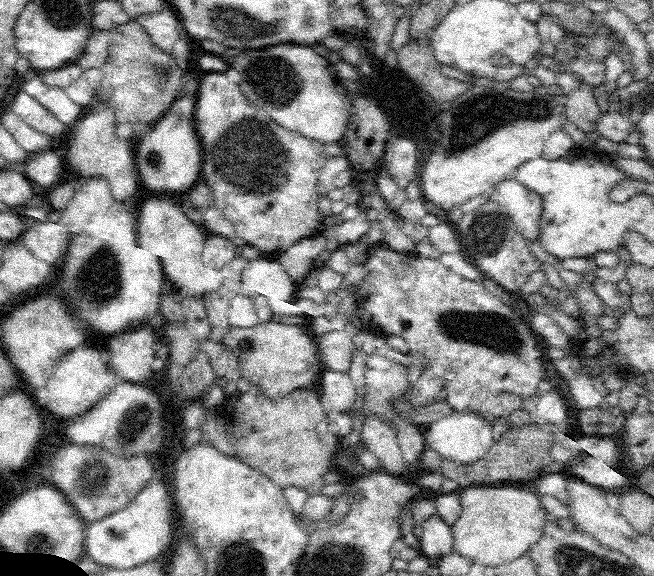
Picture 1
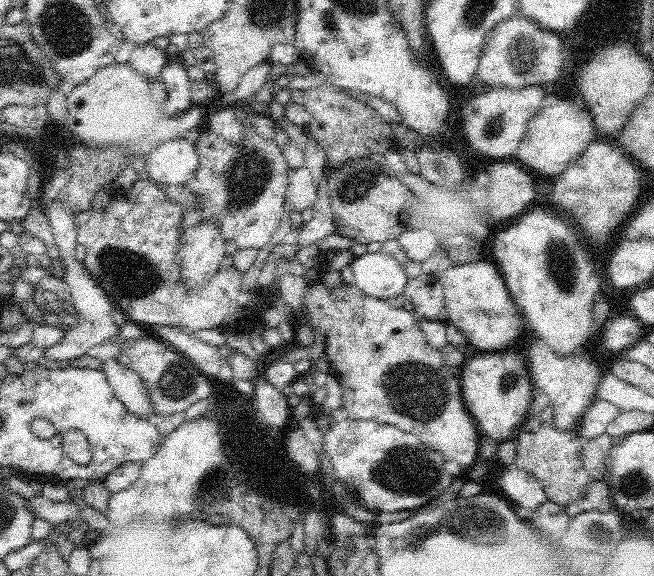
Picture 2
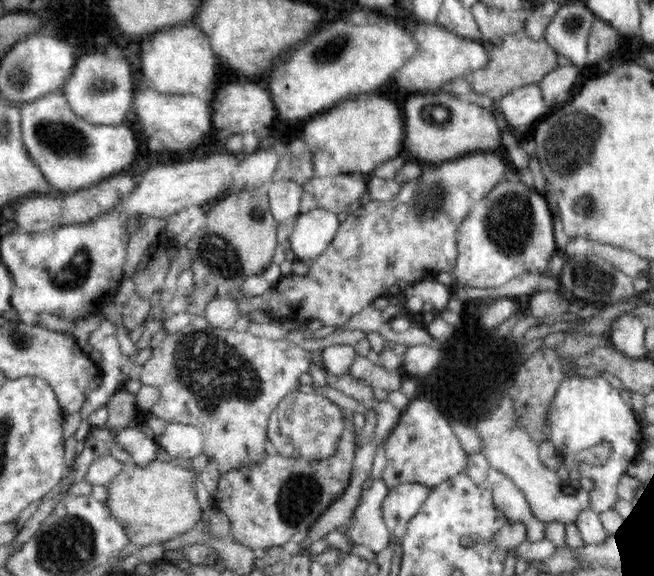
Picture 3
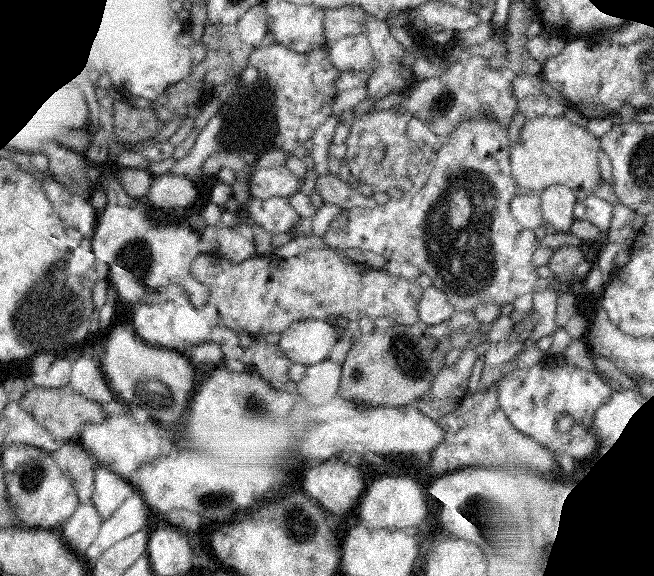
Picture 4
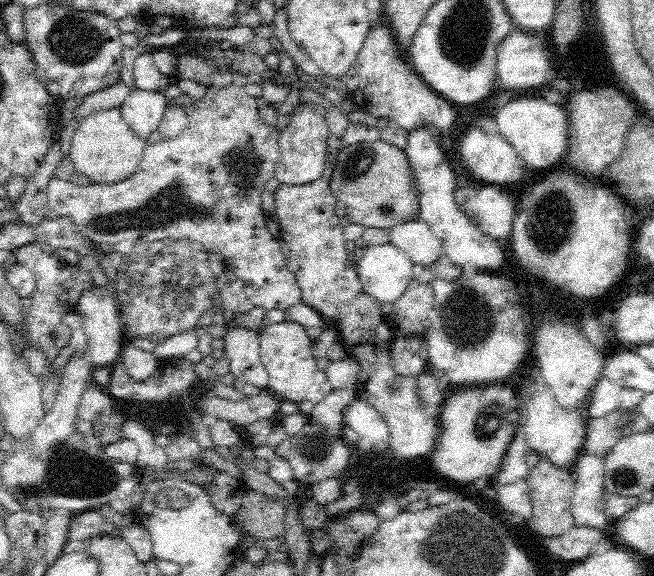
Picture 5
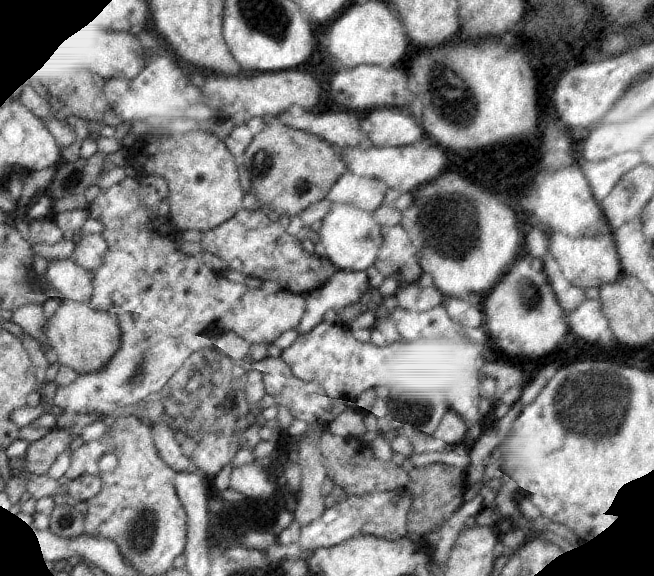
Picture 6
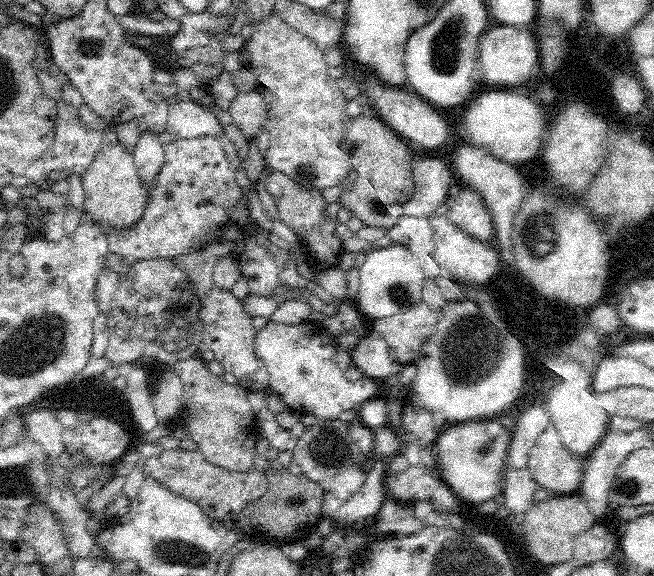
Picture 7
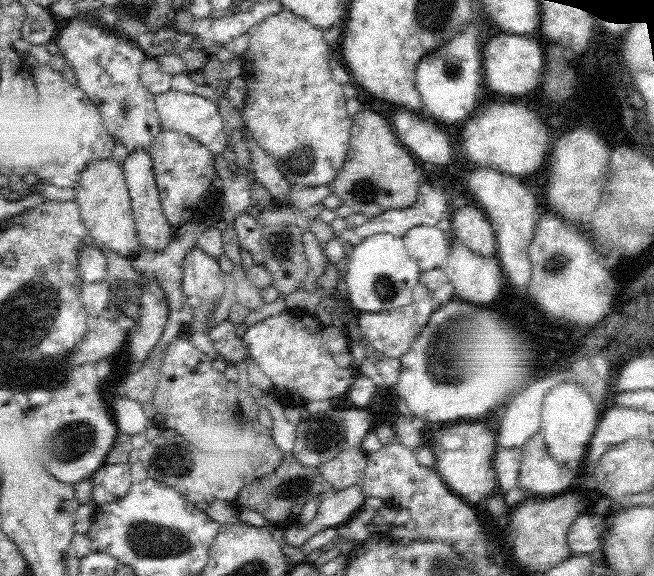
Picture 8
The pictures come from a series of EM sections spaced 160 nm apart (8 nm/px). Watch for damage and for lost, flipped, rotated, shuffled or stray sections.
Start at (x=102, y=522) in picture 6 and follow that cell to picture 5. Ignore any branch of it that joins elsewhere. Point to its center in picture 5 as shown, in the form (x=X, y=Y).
(x=43, y=327)

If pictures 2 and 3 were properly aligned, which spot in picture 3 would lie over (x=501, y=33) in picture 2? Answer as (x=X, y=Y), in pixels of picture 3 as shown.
(x=76, y=108)

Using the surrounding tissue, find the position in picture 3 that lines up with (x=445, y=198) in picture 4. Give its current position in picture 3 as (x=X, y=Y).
(x=248, y=417)

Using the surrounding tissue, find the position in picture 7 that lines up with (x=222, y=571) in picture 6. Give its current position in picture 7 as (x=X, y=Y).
(x=68, y=435)

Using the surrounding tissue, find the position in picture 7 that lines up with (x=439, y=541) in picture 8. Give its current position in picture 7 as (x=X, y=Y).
(x=448, y=549)

